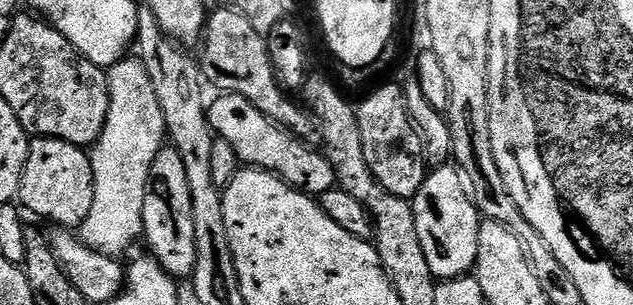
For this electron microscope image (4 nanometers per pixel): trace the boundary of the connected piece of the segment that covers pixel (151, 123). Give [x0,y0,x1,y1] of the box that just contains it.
[80,58,167,257]

